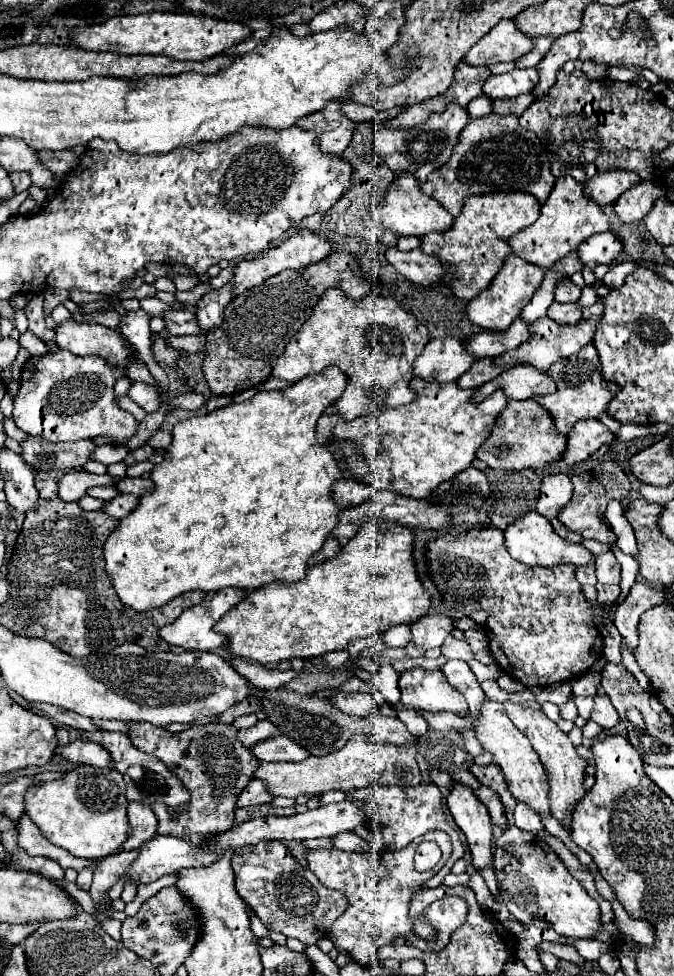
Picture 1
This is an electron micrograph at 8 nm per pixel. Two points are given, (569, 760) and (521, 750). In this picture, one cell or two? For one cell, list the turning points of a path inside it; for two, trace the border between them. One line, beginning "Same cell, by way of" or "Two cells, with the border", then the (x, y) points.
Two cells, with the border (503, 703), (512, 724), (522, 734), (526, 735), (532, 748), (539, 754), (539, 759), (543, 762), (543, 767), (545, 767), (547, 772), (551, 815)

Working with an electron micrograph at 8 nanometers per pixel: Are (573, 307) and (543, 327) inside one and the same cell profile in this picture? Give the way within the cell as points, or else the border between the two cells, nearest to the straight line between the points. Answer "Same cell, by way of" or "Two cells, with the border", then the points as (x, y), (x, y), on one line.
Two cells, with the border (547, 315), (548, 318), (551, 318), (555, 323), (558, 324), (575, 324), (582, 319)

